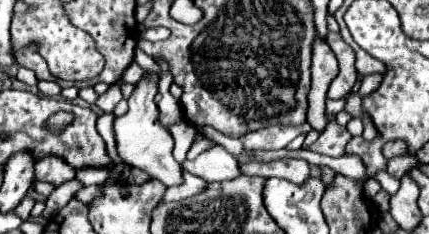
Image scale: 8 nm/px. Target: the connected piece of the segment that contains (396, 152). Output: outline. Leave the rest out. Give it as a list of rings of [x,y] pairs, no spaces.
[[[391,140],[391,142],[387,142],[387,144],[383,146],[383,154],[385,154],[387,158],[401,156],[401,154],[405,154],[405,150],[407,150],[407,146],[405,146],[403,140]]]

